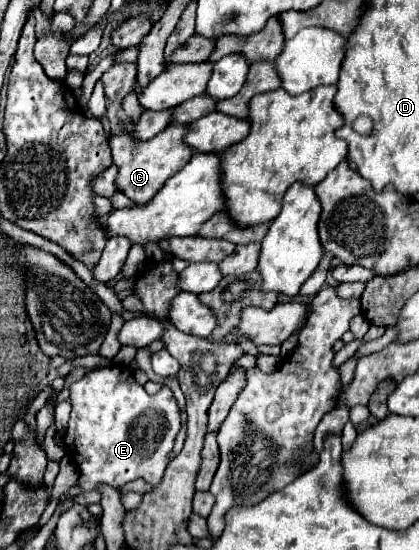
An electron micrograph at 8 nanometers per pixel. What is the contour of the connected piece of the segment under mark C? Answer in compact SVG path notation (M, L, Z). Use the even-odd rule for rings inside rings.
M170 124L164 132L160 132L158 136L146 142L138 142L126 136L112 136L110 138L112 162L118 166L116 188L124 192L128 198L132 198L136 204L150 202L164 186L164 182L172 178L182 166L186 166L186 162L196 154L194 150L190 150L190 146L186 146L186 142L182 142L182 138L186 136L186 130L188 126Z

